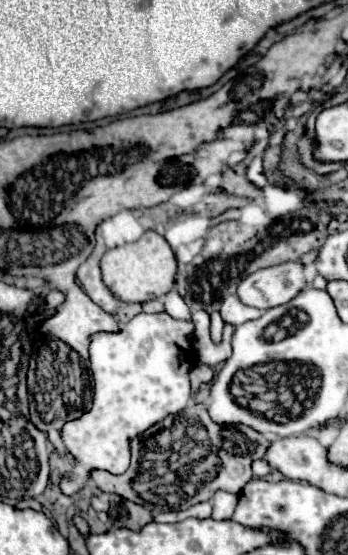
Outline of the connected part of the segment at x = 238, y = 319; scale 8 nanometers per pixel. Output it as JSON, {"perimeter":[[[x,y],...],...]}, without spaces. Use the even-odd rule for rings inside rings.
{"perimeter":[[[230,295],[224,299],[222,303],[222,309],[220,309],[220,315],[224,319],[224,323],[232,323],[232,325],[242,325],[246,321],[252,321],[252,319],[258,319],[262,315],[260,309],[254,309],[254,307],[248,307],[244,305],[242,301],[238,301],[236,295]]]}

